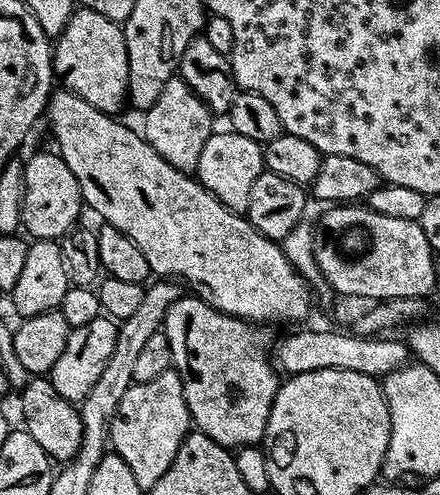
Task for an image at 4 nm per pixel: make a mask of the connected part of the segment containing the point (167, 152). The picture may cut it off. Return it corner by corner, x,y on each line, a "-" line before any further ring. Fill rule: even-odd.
179,77
166,81
166,85
162,85
162,93
158,93
158,101
154,101
154,105
143,112
142,119
144,140
154,145
154,149
158,149
158,153
162,153
162,157
166,157
170,165
174,165
174,169
195,172
198,157
202,157
202,149
214,133
214,116
196,96
194,89
190,89
190,85
186,85
186,81

